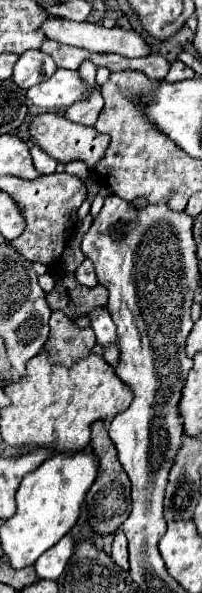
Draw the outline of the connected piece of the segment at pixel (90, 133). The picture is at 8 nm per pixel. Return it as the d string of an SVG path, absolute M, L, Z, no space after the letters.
M44 113L38 115L32 125L30 125L30 133L36 139L36 145L40 145L48 155L52 155L56 161L60 163L70 163L70 161L84 161L88 165L88 169L92 171L96 167L96 163L104 157L108 145L110 145L110 137L104 133L98 133L94 127L86 127L86 125L78 125L72 123L68 119L64 119L62 115L54 115L54 113Z

